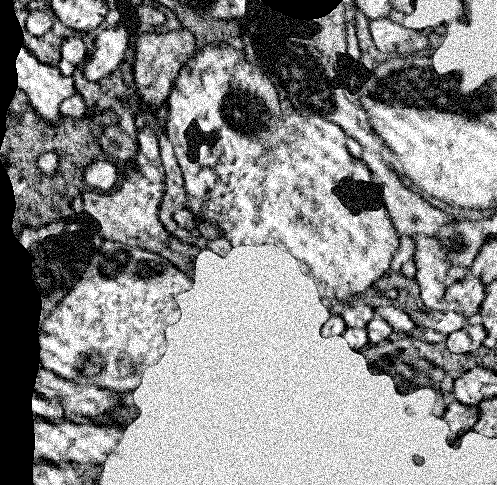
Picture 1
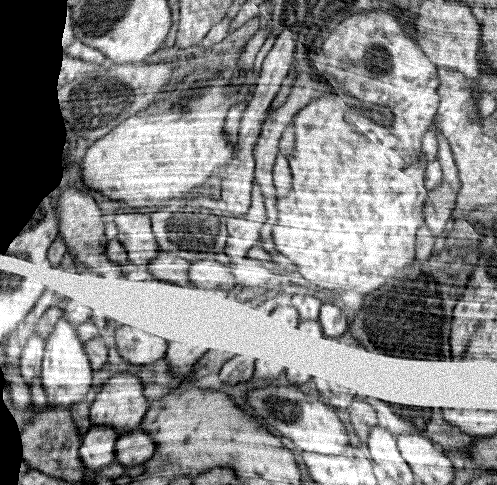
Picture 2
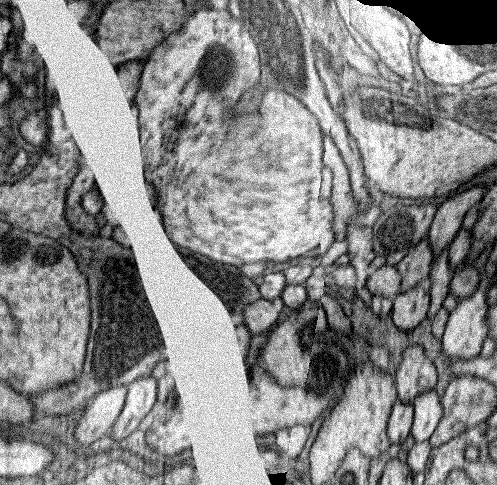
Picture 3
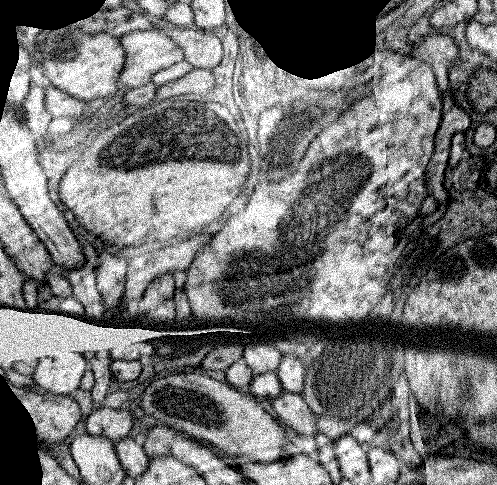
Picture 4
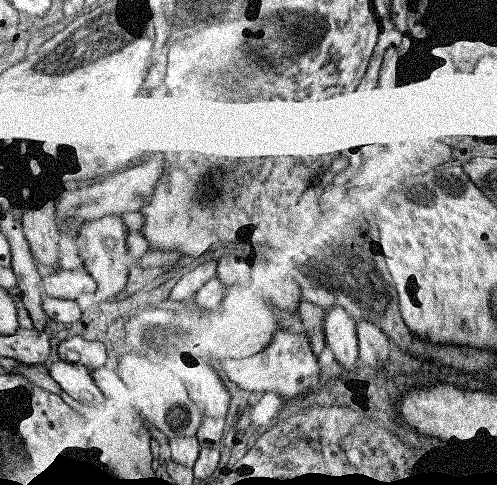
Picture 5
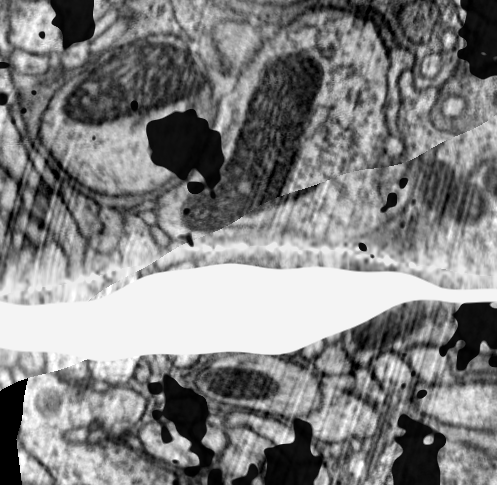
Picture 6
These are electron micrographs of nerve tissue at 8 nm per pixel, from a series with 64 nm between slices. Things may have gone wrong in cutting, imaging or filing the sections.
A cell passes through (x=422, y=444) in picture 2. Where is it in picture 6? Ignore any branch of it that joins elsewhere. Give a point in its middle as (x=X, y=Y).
(x=430, y=363)

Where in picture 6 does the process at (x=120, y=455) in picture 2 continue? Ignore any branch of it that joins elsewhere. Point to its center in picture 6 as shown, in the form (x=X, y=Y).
(x=213, y=439)

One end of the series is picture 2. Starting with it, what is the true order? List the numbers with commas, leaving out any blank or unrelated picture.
2, 3, 1, 5, 4, 6

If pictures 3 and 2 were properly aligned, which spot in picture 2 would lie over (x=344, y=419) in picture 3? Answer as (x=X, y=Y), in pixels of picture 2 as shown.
(x=236, y=434)

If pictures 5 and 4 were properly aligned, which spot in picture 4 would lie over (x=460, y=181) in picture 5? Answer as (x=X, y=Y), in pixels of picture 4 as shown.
(x=495, y=253)

